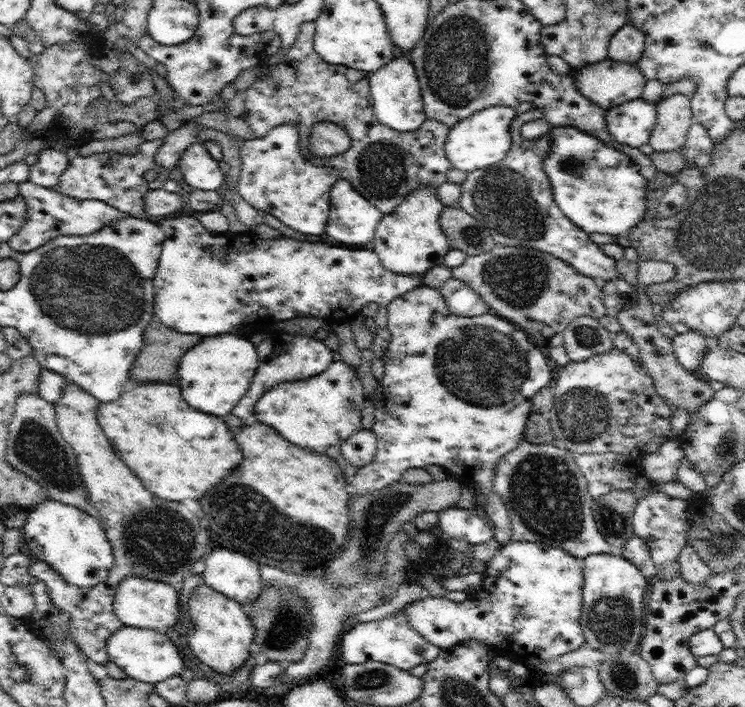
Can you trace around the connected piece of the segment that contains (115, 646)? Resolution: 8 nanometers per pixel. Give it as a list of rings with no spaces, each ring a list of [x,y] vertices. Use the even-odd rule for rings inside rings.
[[[123,626],[108,638],[106,650],[109,660],[124,670],[128,677],[151,685],[176,675],[180,676],[185,667],[174,643],[168,640],[168,636],[156,630]]]

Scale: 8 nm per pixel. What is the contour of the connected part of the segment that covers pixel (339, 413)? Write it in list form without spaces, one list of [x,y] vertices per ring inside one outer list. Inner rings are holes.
[[[344,361],[332,362],[326,370],[313,377],[301,381],[284,381],[266,389],[258,404],[254,408],[254,418],[266,426],[272,426],[288,441],[305,449],[312,449],[317,453],[324,453],[329,446],[344,445],[348,437],[363,428],[362,407],[367,394],[364,391],[364,384],[358,379],[356,369]]]

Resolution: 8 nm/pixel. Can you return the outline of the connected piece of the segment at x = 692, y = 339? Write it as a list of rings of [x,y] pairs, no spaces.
[[[698,330],[672,337],[671,342],[678,363],[686,370],[696,372],[706,349],[708,349],[708,340],[708,336],[704,336]]]

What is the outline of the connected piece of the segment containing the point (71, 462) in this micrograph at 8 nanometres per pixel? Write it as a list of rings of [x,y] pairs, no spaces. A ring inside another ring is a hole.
[[[20,394],[9,426],[6,454],[6,460],[18,472],[24,472],[38,482],[52,500],[76,506],[80,510],[88,506],[88,489],[78,470],[76,453],[58,431],[54,405],[39,394]]]

